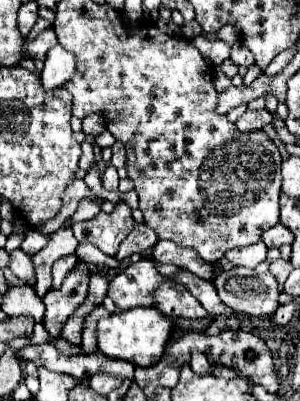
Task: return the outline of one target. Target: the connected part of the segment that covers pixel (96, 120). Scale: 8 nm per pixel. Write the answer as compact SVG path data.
M102 112L88 114L88 116L82 120L82 132L84 132L84 134L98 136L102 130L106 130L106 120L104 120L104 114L102 114Z

